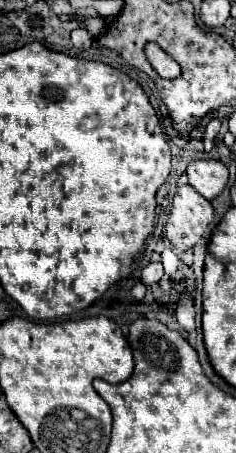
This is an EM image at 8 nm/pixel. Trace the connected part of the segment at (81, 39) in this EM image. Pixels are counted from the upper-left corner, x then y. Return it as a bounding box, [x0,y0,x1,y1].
[71,28,93,50]

